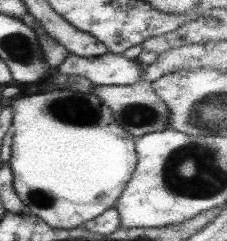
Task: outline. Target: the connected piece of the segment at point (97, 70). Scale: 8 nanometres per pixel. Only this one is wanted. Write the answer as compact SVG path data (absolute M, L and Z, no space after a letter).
M107 52L102 56L88 58L69 54L56 71L63 76L84 77L92 86L126 86L141 81L143 68L135 59Z

